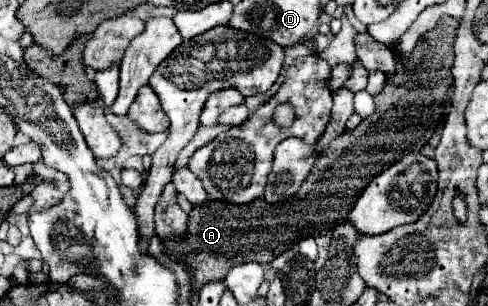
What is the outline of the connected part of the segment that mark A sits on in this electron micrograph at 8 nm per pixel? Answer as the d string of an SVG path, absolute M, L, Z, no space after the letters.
M444 16L438 20L434 30L418 40L406 70L402 70L398 62L398 72L386 80L382 94L374 98L374 114L364 118L358 128L342 132L324 148L324 152L316 158L304 186L294 198L288 198L284 204L268 204L264 198L258 198L242 206L214 200L194 206L184 244L164 242L174 260L192 266L192 288L200 290L206 282L224 280L226 272L236 264L270 264L278 254L290 250L296 242L334 230L348 220L356 198L372 182L372 178L382 172L382 168L400 162L410 152L422 150L432 134L440 132L450 110L450 66L454 62L452 44L456 30L458 20Z

